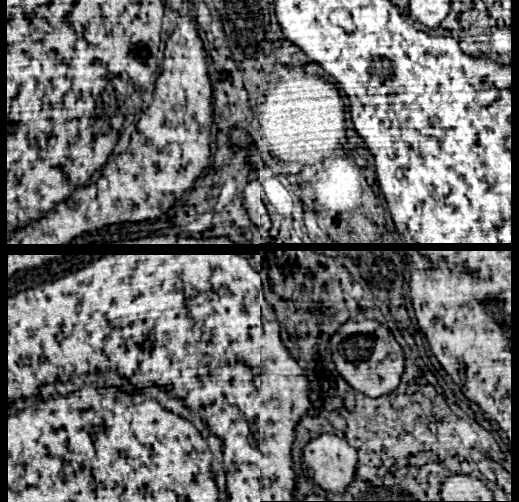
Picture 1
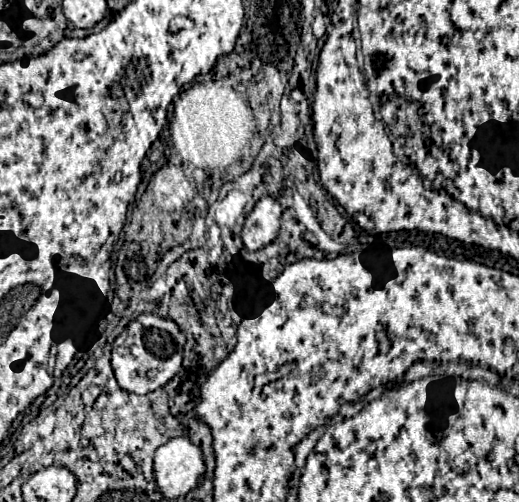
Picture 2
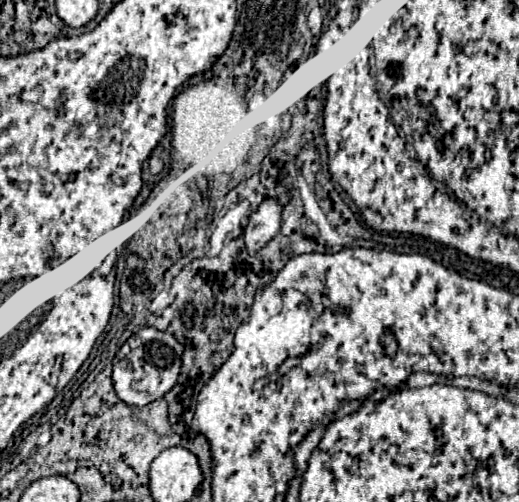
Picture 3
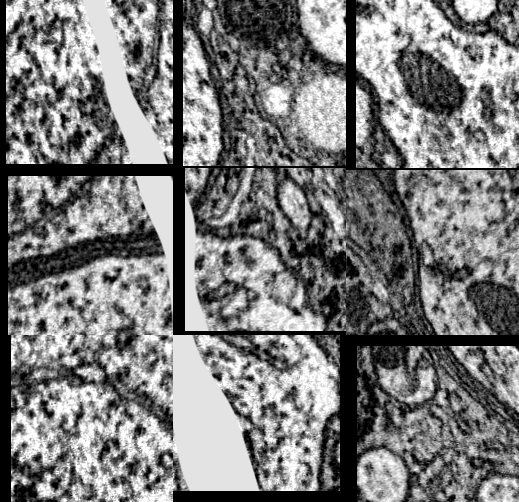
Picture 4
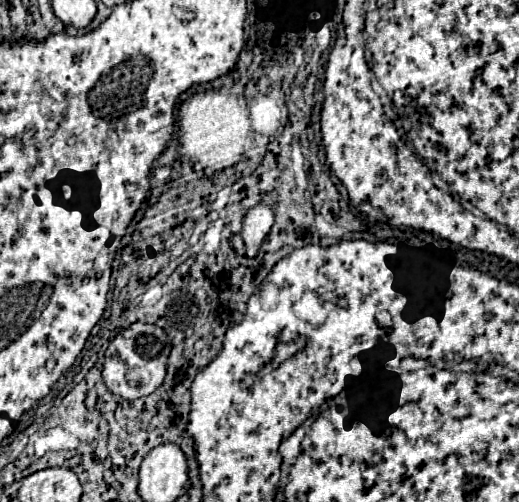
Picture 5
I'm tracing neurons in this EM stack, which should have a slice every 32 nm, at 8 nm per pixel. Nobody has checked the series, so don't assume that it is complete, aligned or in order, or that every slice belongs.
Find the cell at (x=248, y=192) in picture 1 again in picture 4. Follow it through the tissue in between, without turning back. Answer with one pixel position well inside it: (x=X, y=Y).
(x=294, y=202)

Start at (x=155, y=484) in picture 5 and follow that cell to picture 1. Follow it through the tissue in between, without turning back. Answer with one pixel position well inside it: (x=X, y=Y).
(x=331, y=462)

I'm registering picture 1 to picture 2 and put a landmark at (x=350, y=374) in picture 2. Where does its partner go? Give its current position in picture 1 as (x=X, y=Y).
(x=176, y=364)

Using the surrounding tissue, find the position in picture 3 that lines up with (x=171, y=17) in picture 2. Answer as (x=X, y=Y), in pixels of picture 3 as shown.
(x=161, y=15)

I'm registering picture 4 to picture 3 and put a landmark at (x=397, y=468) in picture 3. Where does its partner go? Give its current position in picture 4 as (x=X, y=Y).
(x=102, y=472)

